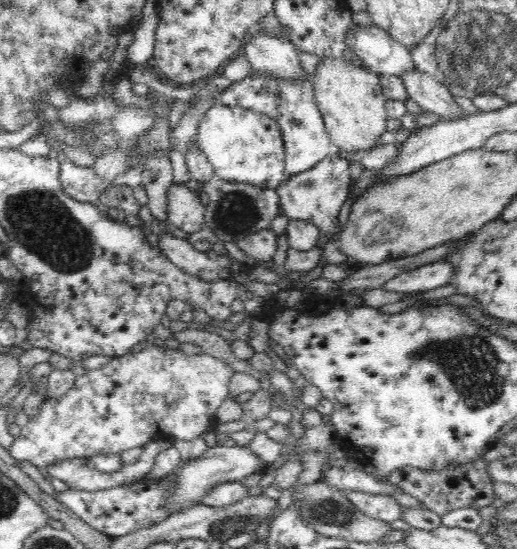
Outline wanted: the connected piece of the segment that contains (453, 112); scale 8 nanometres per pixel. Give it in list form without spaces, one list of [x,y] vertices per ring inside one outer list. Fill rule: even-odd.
[[[412,69],[406,71],[401,79],[409,98],[422,110],[436,114],[439,120],[458,120],[466,116],[451,91],[435,76]]]

